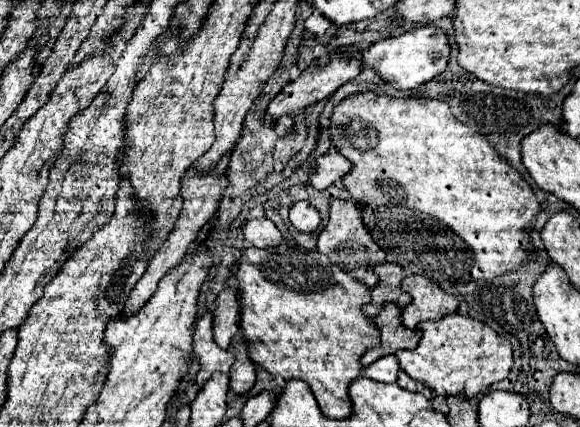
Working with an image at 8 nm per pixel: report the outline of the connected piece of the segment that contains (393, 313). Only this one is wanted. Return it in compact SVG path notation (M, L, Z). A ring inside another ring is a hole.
M391 303L383 305L381 313L375 317L375 325L381 333L381 343L363 353L361 357L363 367L399 349L415 349L419 343L419 331L403 327L403 323L399 323L399 309Z

